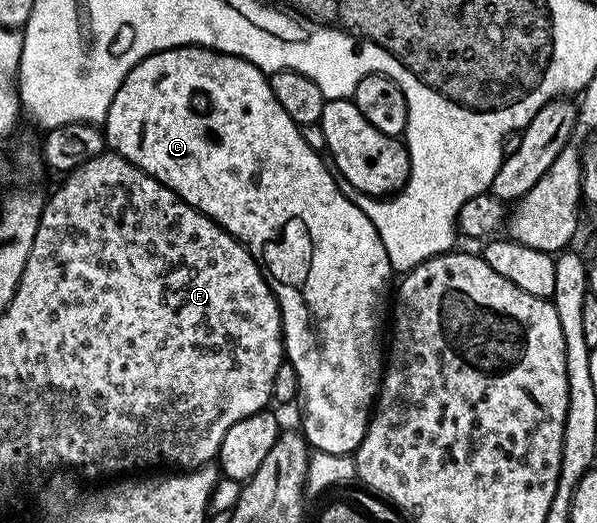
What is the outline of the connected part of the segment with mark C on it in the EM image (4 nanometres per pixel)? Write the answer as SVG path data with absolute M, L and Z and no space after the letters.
M174 46L171 50L158 50L156 54L151 54L137 63L125 76L121 88L117 88L117 96L113 96L113 104L109 104L107 109L105 137L108 147L114 153L129 160L159 182L165 183L181 200L188 202L193 209L200 210L205 217L212 218L222 230L226 230L238 242L242 242L255 257L263 271L263 277L267 279L269 288L275 294L279 315L283 318L285 358L293 364L297 372L299 398L301 403L303 402L301 433L307 439L307 445L312 451L321 454L354 455L361 440L365 440L367 423L371 420L373 407L379 396L379 387L383 384L385 369L383 321L386 318L388 321L389 318L387 289L391 286L390 278L393 277L393 271L389 264L389 256L385 252L385 244L381 244L381 236L377 236L377 228L373 228L369 216L365 216L365 212L357 208L354 197L346 198L343 195L344 187L337 181L324 155L309 148L302 139L300 126L291 119L289 112L285 112L285 108L281 108L281 104L277 104L277 96L273 96L268 75L252 62L238 58L236 54L221 54L210 48Z

